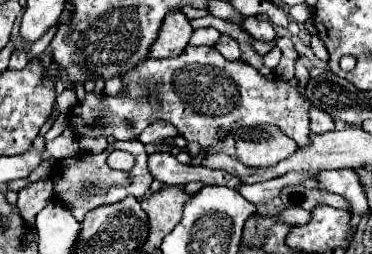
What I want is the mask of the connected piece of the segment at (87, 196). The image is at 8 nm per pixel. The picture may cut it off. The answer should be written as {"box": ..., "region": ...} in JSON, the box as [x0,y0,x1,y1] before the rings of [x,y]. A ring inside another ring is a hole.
{"box":[53,139,153,221],"region":[[[137,139],[133,141],[115,141],[109,145],[107,151],[103,153],[97,153],[97,155],[91,155],[91,153],[77,153],[75,157],[69,157],[69,159],[61,159],[57,161],[55,169],[53,169],[53,183],[55,183],[55,199],[63,201],[73,217],[77,221],[83,221],[85,213],[99,207],[99,205],[107,205],[107,203],[117,203],[121,199],[125,199],[127,195],[133,195],[137,199],[143,199],[147,193],[149,193],[149,185],[153,181],[149,169],[147,169],[147,151],[145,151],[145,145]],[[111,149],[121,149],[121,151],[129,151],[133,157],[135,157],[135,167],[131,171],[113,171],[107,167],[105,159],[109,155]]]}

